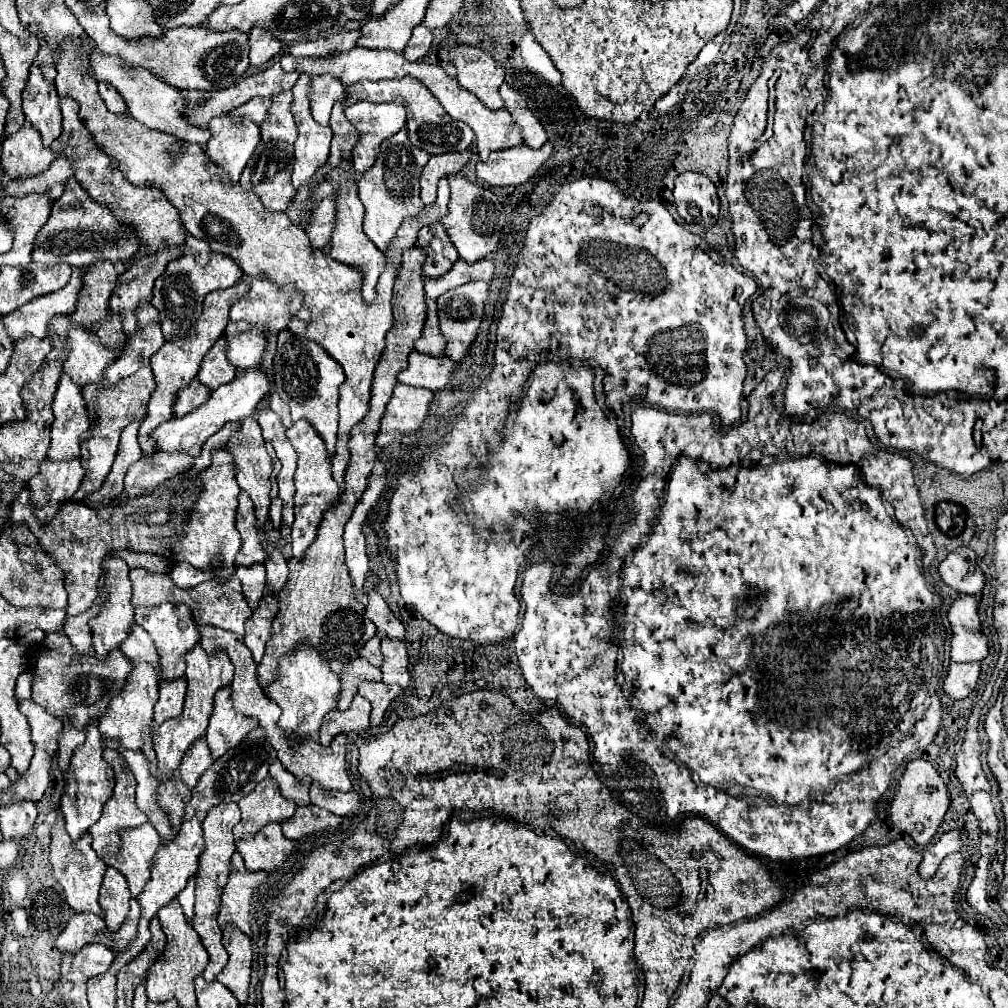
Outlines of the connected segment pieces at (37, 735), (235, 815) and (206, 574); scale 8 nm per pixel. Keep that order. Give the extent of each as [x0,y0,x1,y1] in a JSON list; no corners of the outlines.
[[20,699,62,755],[192,803,240,983],[170,563,214,589]]

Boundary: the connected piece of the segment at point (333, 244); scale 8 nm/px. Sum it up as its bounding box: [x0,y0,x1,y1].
[330,183,386,303]

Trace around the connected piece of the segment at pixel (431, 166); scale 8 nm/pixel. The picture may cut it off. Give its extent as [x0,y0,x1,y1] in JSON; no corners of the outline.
[420,151,472,205]

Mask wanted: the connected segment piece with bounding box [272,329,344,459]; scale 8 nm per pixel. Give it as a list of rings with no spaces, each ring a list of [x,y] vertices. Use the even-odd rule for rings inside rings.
[[[284,329],[278,333],[278,347],[272,371],[274,385],[278,385],[278,395],[290,407],[292,421],[308,421],[326,443],[328,457],[332,459],[338,431],[338,389],[344,383],[342,367],[332,357],[326,357],[326,353],[322,353],[322,349],[312,341],[306,341]]]

